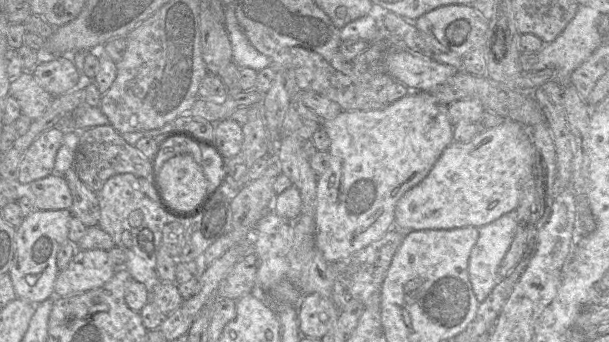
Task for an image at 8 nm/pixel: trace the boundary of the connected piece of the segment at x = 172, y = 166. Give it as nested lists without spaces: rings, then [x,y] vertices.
[[[178,155],[166,161],[157,179],[167,204],[176,212],[194,207],[207,190],[203,168],[190,155]]]

